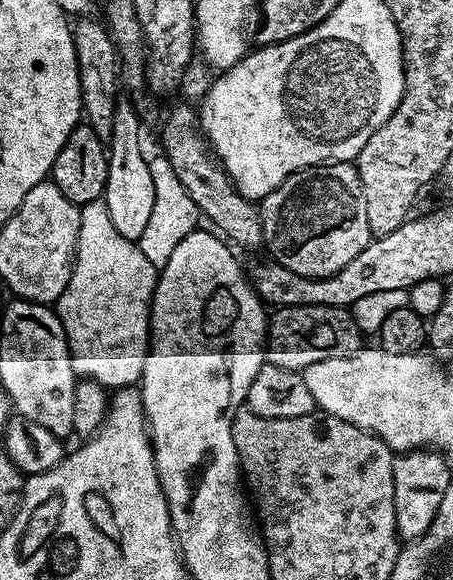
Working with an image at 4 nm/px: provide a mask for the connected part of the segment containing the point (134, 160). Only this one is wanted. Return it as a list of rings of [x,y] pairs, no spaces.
[[[126,96],[119,97],[114,106],[114,123],[108,139],[106,163],[108,164],[108,176],[104,199],[109,219],[112,220],[112,225],[117,232],[137,243],[144,236],[144,227],[148,225],[148,220],[152,216],[152,208],[156,205],[156,184],[152,184],[152,172],[147,155],[142,155],[142,122],[138,119],[138,110],[126,99]]]

